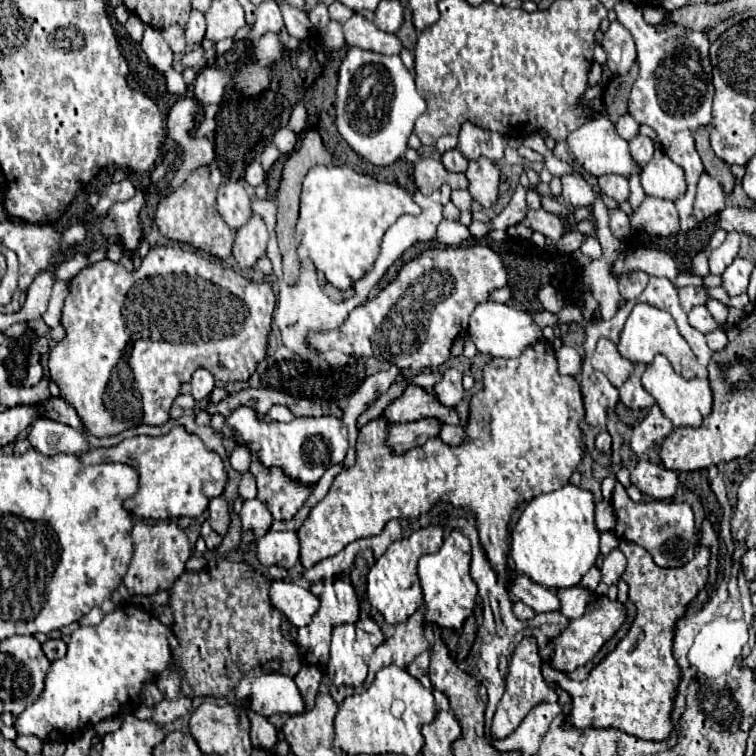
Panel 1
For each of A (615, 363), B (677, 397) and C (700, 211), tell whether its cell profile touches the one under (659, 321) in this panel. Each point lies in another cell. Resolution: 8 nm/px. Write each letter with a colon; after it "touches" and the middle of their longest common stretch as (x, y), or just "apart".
A: touches (623, 356)
B: touches (671, 365)
C: apart

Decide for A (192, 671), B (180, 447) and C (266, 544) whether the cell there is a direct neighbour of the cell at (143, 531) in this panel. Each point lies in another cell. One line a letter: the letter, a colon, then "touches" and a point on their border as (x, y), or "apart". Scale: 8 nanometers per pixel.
A: touches (176, 579)
B: touches (162, 519)
C: apart

